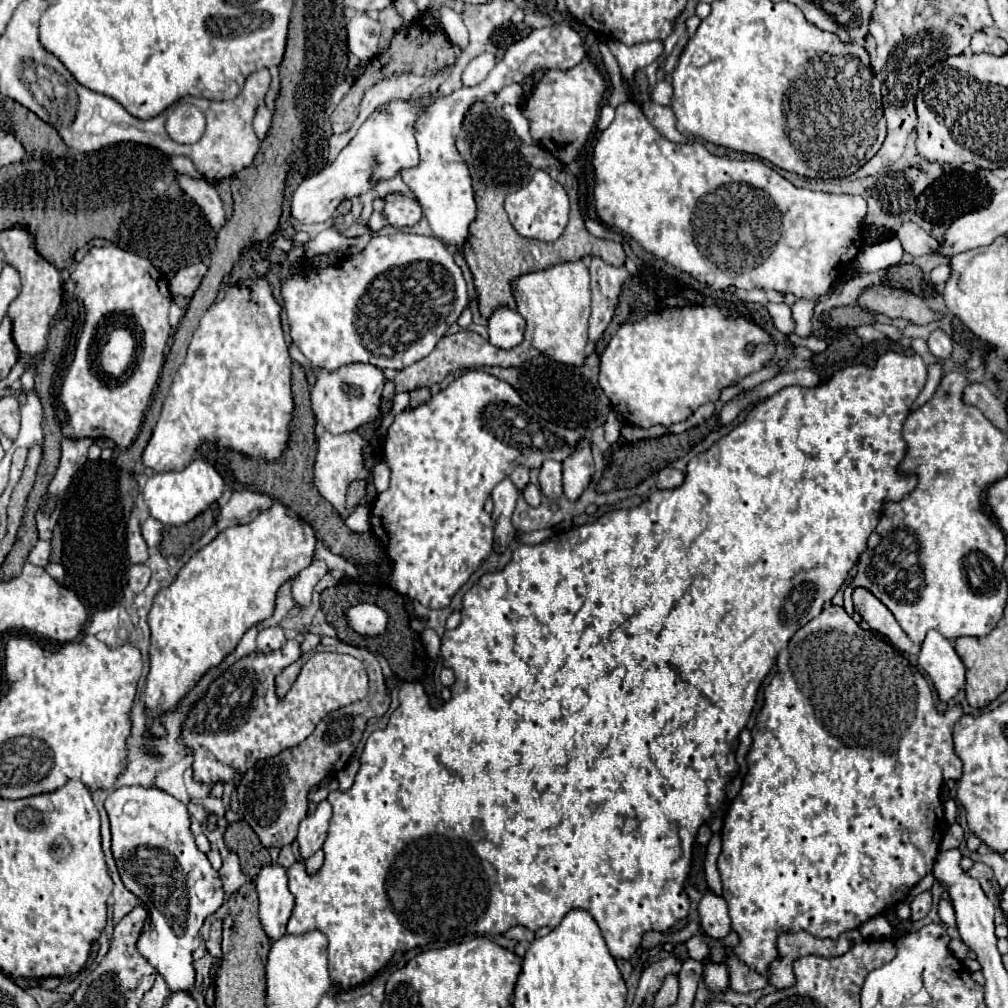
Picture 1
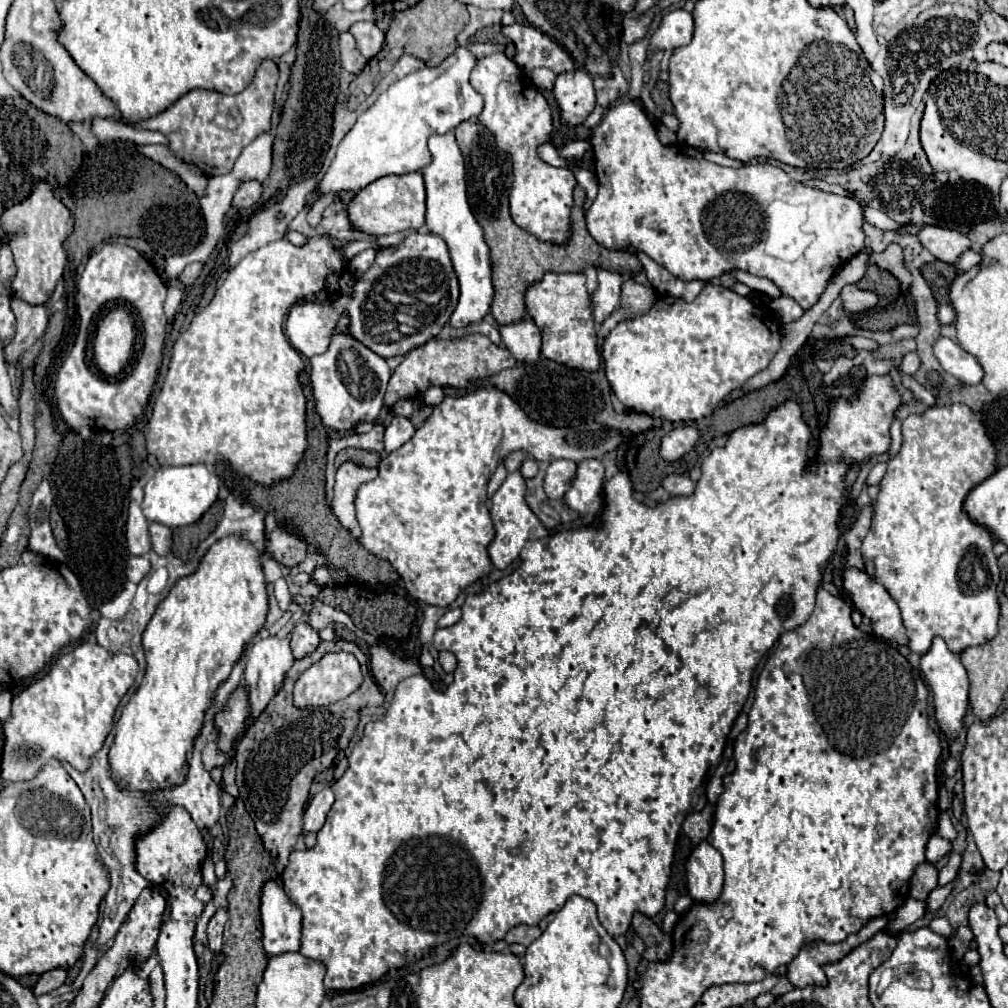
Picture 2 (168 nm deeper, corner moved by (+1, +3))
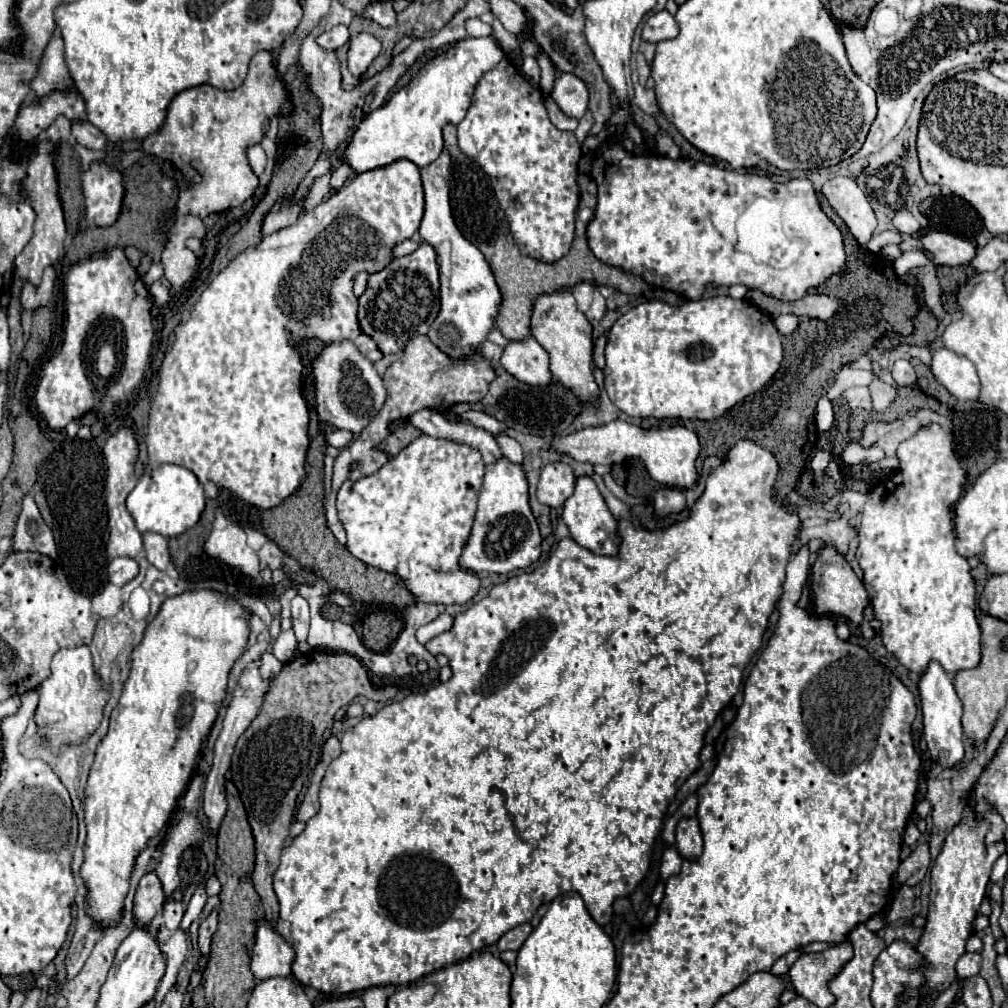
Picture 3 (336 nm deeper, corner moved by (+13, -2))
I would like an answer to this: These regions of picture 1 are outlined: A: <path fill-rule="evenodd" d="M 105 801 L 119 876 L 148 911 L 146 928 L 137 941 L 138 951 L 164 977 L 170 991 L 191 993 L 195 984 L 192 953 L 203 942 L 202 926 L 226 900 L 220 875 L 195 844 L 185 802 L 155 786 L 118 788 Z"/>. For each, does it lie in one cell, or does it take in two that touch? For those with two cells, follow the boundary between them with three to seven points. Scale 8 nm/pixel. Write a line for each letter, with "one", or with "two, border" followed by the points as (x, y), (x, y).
A: one

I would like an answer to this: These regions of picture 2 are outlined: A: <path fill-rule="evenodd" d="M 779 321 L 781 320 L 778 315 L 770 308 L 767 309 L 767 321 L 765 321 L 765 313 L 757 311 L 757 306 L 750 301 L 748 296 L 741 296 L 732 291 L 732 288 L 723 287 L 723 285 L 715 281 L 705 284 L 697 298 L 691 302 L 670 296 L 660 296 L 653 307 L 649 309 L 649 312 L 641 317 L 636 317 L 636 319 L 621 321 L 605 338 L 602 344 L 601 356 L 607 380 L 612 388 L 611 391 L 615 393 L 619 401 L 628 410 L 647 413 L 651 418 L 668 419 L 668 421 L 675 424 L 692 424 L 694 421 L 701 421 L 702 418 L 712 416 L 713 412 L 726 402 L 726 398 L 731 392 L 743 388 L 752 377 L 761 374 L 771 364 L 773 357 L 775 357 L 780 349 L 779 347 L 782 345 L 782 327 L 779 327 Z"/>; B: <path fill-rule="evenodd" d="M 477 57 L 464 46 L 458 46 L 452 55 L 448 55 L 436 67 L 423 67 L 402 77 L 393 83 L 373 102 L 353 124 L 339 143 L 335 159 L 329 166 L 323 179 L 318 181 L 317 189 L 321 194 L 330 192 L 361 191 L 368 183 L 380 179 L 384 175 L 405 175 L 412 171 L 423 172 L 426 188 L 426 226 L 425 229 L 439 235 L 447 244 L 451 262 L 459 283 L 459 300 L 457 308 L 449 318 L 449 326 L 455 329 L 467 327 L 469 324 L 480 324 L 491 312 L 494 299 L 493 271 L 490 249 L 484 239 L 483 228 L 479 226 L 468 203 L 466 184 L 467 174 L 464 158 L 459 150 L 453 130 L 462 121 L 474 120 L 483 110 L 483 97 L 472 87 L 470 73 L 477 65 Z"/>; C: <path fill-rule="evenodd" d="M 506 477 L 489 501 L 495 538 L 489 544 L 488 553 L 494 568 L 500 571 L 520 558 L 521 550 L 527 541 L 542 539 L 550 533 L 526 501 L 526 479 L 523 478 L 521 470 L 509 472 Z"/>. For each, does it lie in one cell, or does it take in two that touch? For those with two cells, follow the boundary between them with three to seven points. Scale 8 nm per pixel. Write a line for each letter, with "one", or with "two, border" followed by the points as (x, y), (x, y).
A: one
B: two, border (452, 131), (433, 134), (427, 140), (431, 160), (420, 169)
C: one

